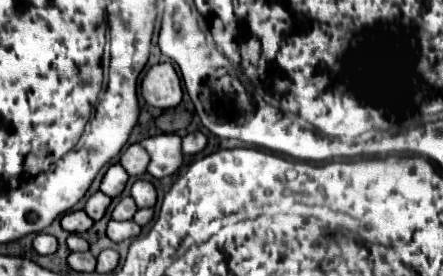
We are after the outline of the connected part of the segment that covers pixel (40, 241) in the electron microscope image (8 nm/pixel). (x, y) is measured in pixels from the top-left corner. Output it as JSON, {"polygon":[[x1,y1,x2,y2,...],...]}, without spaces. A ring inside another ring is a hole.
{"polygon":[[44,232,36,234,36,238,34,238,32,244,34,244,34,250,36,250,38,254,54,254,54,252,58,250,56,238,50,236,50,234,44,234]]}

